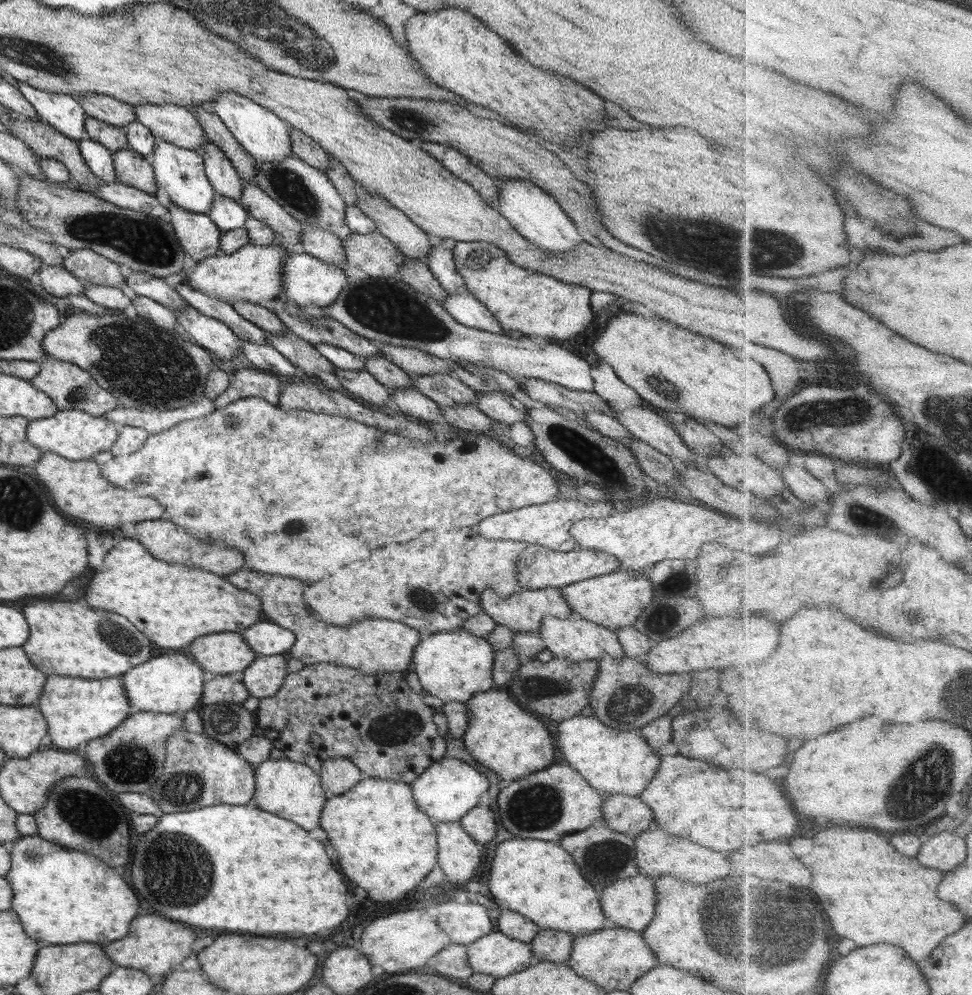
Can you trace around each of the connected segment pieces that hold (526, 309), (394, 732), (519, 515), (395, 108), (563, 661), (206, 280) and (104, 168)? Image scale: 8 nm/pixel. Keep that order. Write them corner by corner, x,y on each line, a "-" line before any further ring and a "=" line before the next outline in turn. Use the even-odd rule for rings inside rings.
456,242
453,259
458,274
470,291
500,322
504,330
515,330
541,340
566,340
582,332
594,311
590,306
593,290
578,284
562,284
550,276
521,268
506,252
486,242
=
330,663
305,665
298,672
288,673
278,692
260,699
258,707
254,712
256,733
268,737
274,748
282,750
288,759
306,764
317,773
324,759
344,757
352,760
366,776
410,784
430,764
442,760
447,750
446,739
433,720
439,710
424,703
420,694
409,688
405,675
399,678
389,672
367,675
352,667
=
556,498
544,504
530,505
513,511
487,516
477,526
477,531
487,539
524,541
528,544
542,545
552,551
570,552
576,548
576,539
570,535
570,528
575,522
585,518
600,519
610,516
617,504
598,501
578,501
578,499
=
368,96
367,100
356,101
360,110
374,120
376,124
384,126
386,130
402,136
415,143
421,141
448,144
474,161
482,170
485,170
493,179
503,181
508,179
522,179
542,188
550,193
566,215
576,223
578,233
589,244
598,244
602,230
599,217
593,206
594,196
587,183
576,179
570,168
554,155
546,146
537,143
525,130
506,123
488,118
475,116
459,104
448,101
435,101
412,98
378,98
-
413,119
424,125
418,125
=
553,657
549,662
539,659
526,661
519,666
510,680
508,691
518,701
520,707
544,714
554,722
560,722
581,715
583,708
589,705
591,690
598,674
599,659
580,662
570,661
564,657
=
278,237
276,242
269,246
257,246
249,243
234,253
220,252
214,256
208,256
192,272
182,273
184,282
198,291
204,291
206,295
220,301
232,304
232,301
246,300
248,302
266,306
275,297
282,295
283,264
286,253
281,246
=
82,139
78,142
80,154
86,166
99,178
108,183
118,181
114,170
112,151
90,139

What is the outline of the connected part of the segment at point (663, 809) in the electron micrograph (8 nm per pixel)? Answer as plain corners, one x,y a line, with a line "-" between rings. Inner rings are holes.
684,755
661,756
654,778
638,797
654,812
654,827
727,855
744,846
792,838
800,830
800,814
780,780
754,770
723,769

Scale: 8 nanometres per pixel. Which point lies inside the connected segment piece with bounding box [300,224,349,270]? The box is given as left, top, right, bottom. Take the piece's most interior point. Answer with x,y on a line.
315,241

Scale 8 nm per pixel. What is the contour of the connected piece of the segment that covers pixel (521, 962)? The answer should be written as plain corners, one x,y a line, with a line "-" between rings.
491,931
476,942
466,945
468,960
474,973
499,979
522,972
536,961
527,942
508,937
502,931

